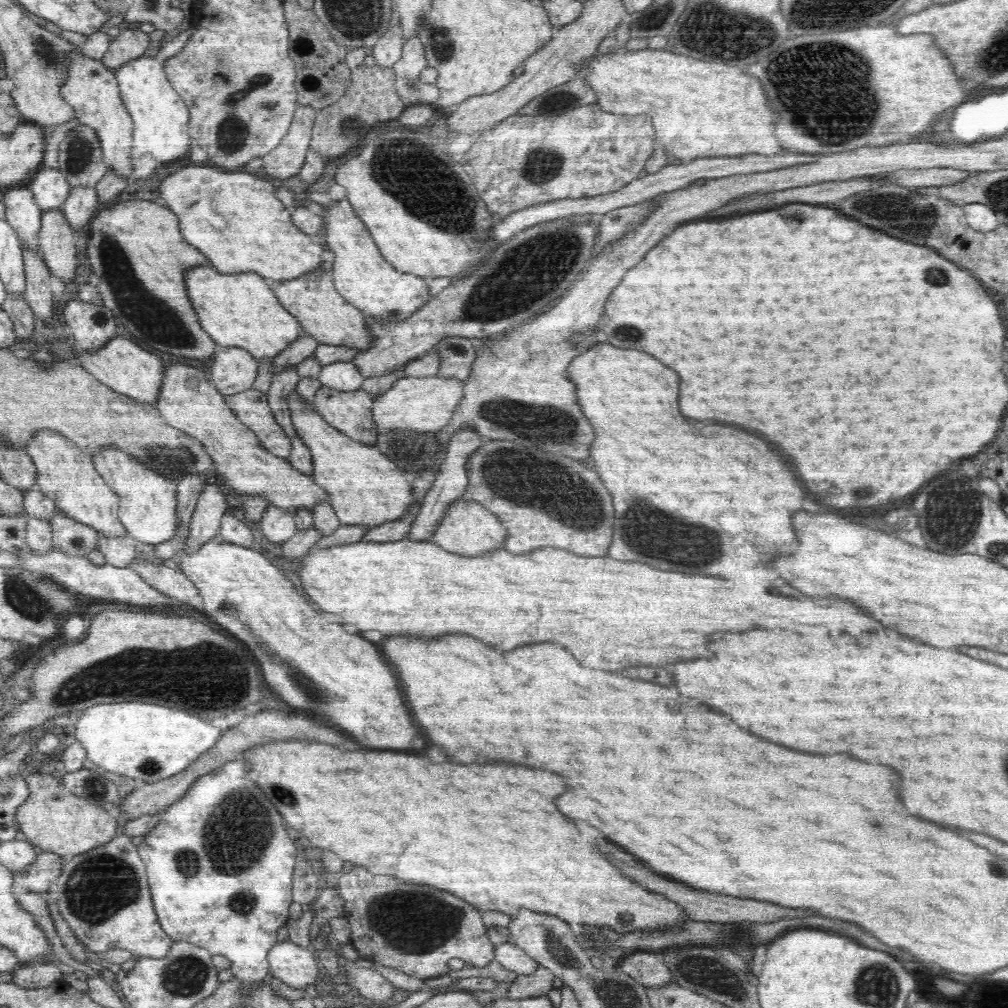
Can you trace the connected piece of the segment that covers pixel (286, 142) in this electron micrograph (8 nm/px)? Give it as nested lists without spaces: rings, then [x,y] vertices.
[[[299,105],[290,128],[277,148],[263,157],[264,172],[277,181],[290,179],[300,173],[311,146],[316,109]]]

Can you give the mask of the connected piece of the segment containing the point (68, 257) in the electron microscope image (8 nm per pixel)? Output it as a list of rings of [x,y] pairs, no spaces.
[[[63,208],[42,212],[42,226],[37,234],[40,252],[50,272],[65,284],[76,272],[76,232],[71,228]]]

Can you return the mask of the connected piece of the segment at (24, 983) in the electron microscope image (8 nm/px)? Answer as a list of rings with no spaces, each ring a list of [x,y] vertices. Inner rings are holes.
[[[40,961],[22,964],[13,971],[12,982],[22,988],[39,989],[50,986],[54,981],[62,981],[63,969],[52,962]]]

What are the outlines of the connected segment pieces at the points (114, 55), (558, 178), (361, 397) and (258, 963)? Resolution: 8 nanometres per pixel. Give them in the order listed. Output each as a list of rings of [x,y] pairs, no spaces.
[[[123,29],[110,41],[108,52],[100,61],[106,68],[115,71],[146,52],[146,48],[152,43],[148,35],[139,29]]]
[[[592,103],[565,110],[559,115],[532,116],[521,113],[509,116],[499,122],[496,128],[482,132],[482,136],[466,152],[462,166],[472,176],[488,210],[502,214],[504,218],[536,204],[616,192],[640,179],[638,174],[658,146],[648,115],[615,115],[600,110],[597,103]]]
[[[322,385],[314,395],[315,409],[324,421],[344,435],[364,443],[376,444],[378,436],[372,416],[372,395],[361,388],[352,392],[336,391]]]
[[[235,759],[234,761],[226,762],[221,768],[196,779],[180,800],[167,805],[163,811],[159,811],[160,822],[144,835],[144,843],[137,846],[137,851],[146,867],[147,879],[150,885],[149,893],[163,931],[174,939],[174,942],[189,942],[205,948],[212,955],[228,958],[231,962],[233,976],[242,980],[244,992],[249,995],[249,992],[260,981],[266,981],[271,978],[269,962],[267,961],[268,951],[278,940],[276,934],[278,934],[280,927],[290,920],[288,912],[290,905],[294,903],[292,885],[294,867],[297,861],[296,846],[292,844],[286,829],[282,828],[283,816],[276,812],[277,808],[268,800],[261,788],[250,777],[246,776],[248,770],[250,770],[248,763]]]

